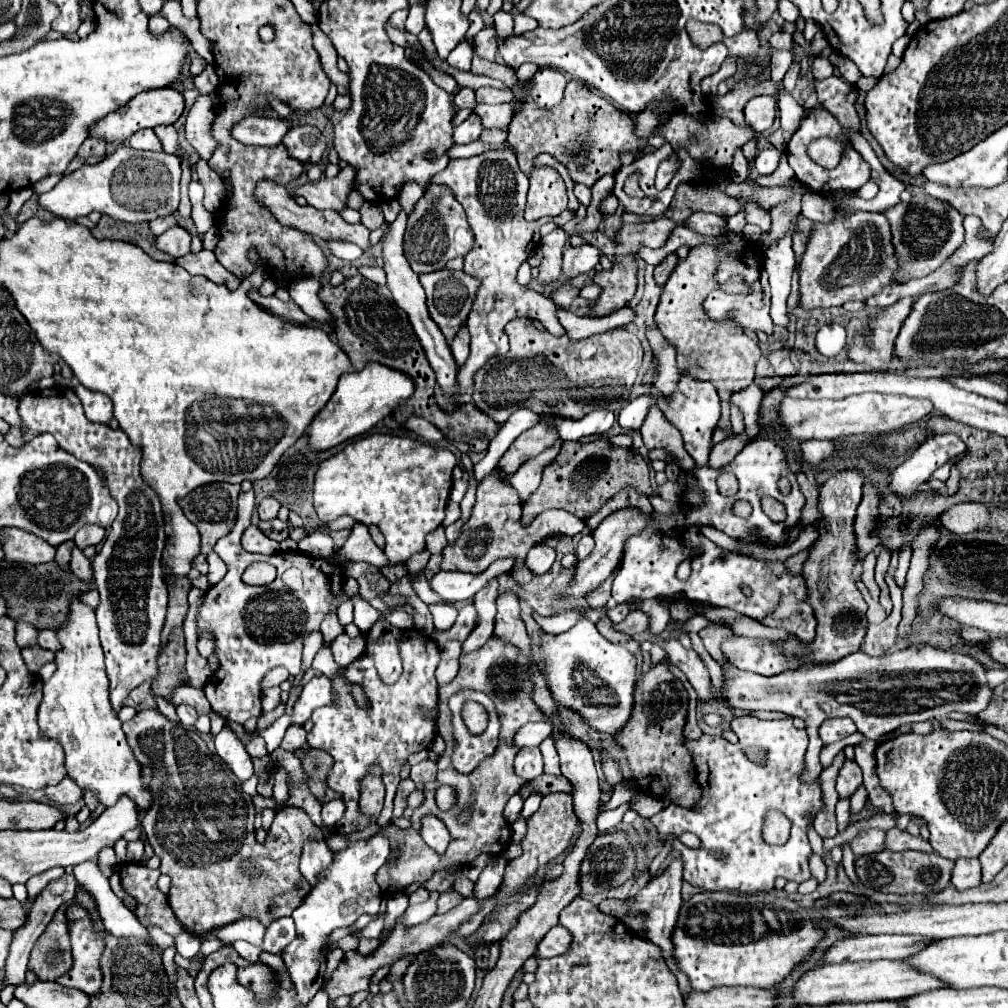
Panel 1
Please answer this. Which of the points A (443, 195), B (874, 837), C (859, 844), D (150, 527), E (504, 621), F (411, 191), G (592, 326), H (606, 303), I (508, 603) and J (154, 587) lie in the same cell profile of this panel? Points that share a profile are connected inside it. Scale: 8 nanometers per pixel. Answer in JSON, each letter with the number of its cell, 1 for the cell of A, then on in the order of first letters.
{"A":1,"B":2,"C":2,"D":3,"E":4,"F":5,"G":6,"H":7,"I":4,"J":3}

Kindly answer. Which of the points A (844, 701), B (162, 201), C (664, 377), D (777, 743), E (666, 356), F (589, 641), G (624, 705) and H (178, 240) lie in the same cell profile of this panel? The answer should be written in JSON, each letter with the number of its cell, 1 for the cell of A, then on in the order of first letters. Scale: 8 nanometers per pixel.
{"A":1,"B":2,"C":3,"D":4,"E":3,"F":5,"G":5,"H":6}

